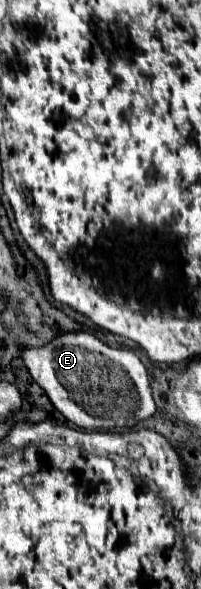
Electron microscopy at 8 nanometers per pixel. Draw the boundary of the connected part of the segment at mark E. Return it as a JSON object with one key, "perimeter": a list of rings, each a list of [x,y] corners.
{"perimeter":[[[62,332],[46,346],[20,344],[20,356],[34,382],[48,394],[56,410],[80,428],[132,428],[156,412],[148,374],[140,358],[128,350],[106,346],[90,332]]]}

